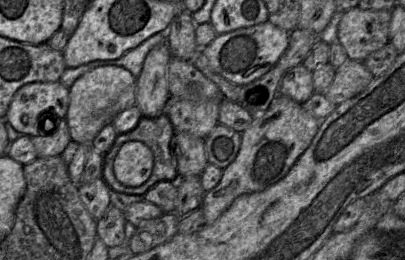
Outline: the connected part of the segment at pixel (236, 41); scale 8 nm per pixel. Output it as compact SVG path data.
M266 21L250 27L218 34L206 47L203 54L212 69L228 81L244 86L266 74L285 52L289 41L289 32Z

